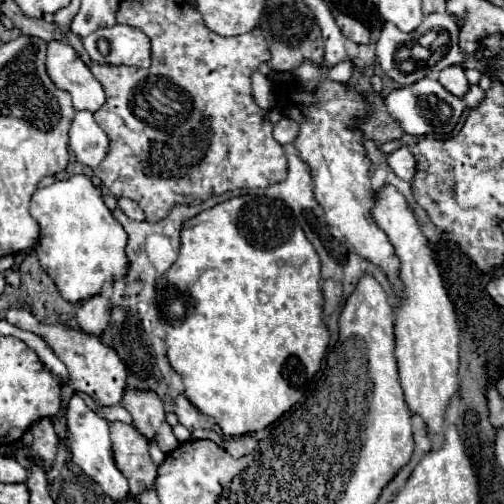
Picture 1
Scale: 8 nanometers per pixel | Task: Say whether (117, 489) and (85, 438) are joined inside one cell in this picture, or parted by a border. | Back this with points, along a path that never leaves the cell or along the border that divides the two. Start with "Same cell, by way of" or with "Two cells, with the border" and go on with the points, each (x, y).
Same cell, by way of (117, 486), (105, 457)

